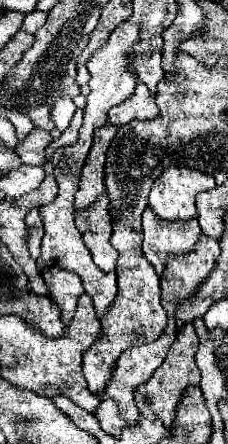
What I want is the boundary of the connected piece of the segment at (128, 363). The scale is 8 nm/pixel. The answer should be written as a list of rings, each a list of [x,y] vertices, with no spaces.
[[[168,318],[168,324],[166,324],[166,328],[164,328],[164,332],[160,334],[158,340],[154,340],[152,344],[140,344],[140,348],[130,348],[128,352],[124,352],[124,356],[120,356],[120,360],[116,362],[116,372],[112,374],[112,380],[110,380],[108,388],[104,392],[96,392],[98,400],[112,398],[118,404],[118,408],[124,414],[127,423],[135,422],[140,412],[134,402],[134,390],[140,384],[144,384],[152,376],[152,372],[164,362],[164,356],[166,356],[168,348],[172,346],[174,338],[176,338],[176,324],[174,324],[174,318]]]

